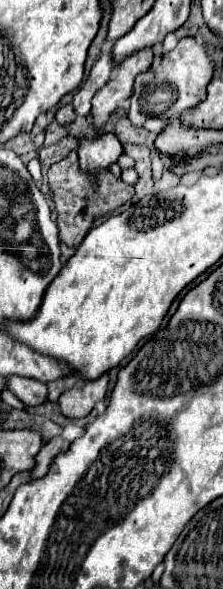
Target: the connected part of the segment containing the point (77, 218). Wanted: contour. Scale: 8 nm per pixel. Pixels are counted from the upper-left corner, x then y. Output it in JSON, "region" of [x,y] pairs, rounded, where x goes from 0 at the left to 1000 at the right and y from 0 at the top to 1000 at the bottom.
{"region":[[[323,255],[296,268],[233,278],[215,289],[215,312],[242,329],[251,346],[251,380],[269,390],[269,407],[296,418],[350,418],[377,401],[395,397],[422,374],[457,370],[466,363],[538,353],[601,333],[601,316],[520,302],[493,289],[484,292],[422,292],[422,299],[386,299],[350,282],[350,261]]]}

